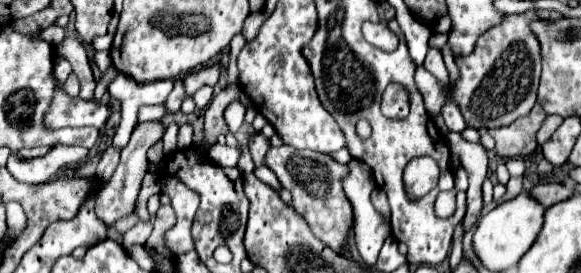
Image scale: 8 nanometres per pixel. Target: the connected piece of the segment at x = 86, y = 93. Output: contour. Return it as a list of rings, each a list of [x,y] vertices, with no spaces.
[[[65,38],[65,40],[57,46],[57,52],[59,52],[59,56],[63,56],[65,60],[71,62],[73,72],[75,72],[77,78],[79,78],[79,84],[81,84],[79,98],[93,98],[95,78],[93,78],[91,64],[89,64],[89,58],[87,58],[87,52],[85,52],[83,44],[81,44],[79,40],[75,40],[75,38]]]

